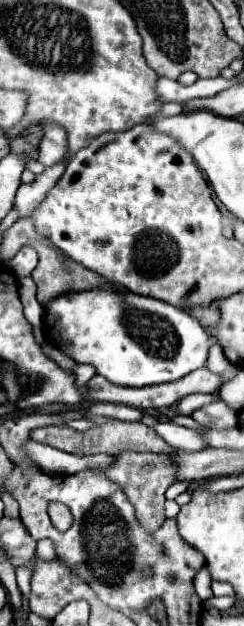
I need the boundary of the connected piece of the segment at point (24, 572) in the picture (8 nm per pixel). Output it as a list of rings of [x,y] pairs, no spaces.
[[[18,567],[16,569],[16,575],[18,575],[18,587],[24,595],[28,595],[28,583],[30,583],[30,577],[32,577],[32,571],[28,567]]]

